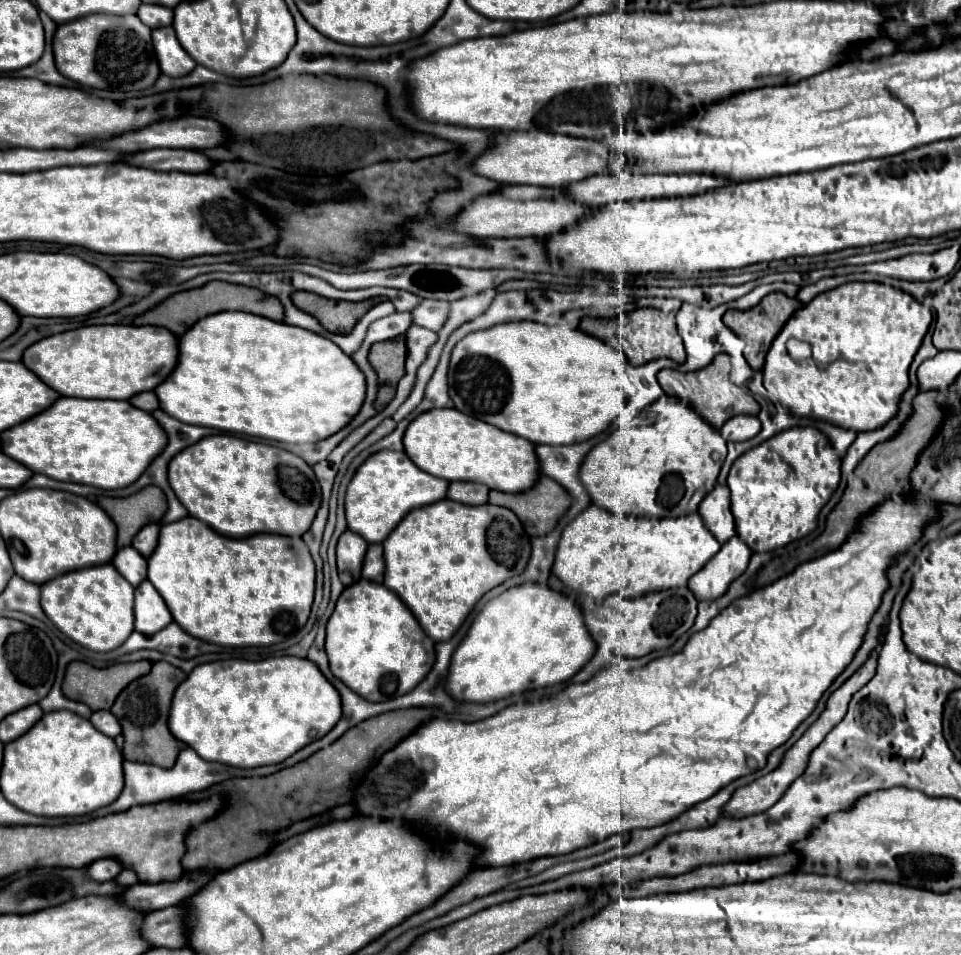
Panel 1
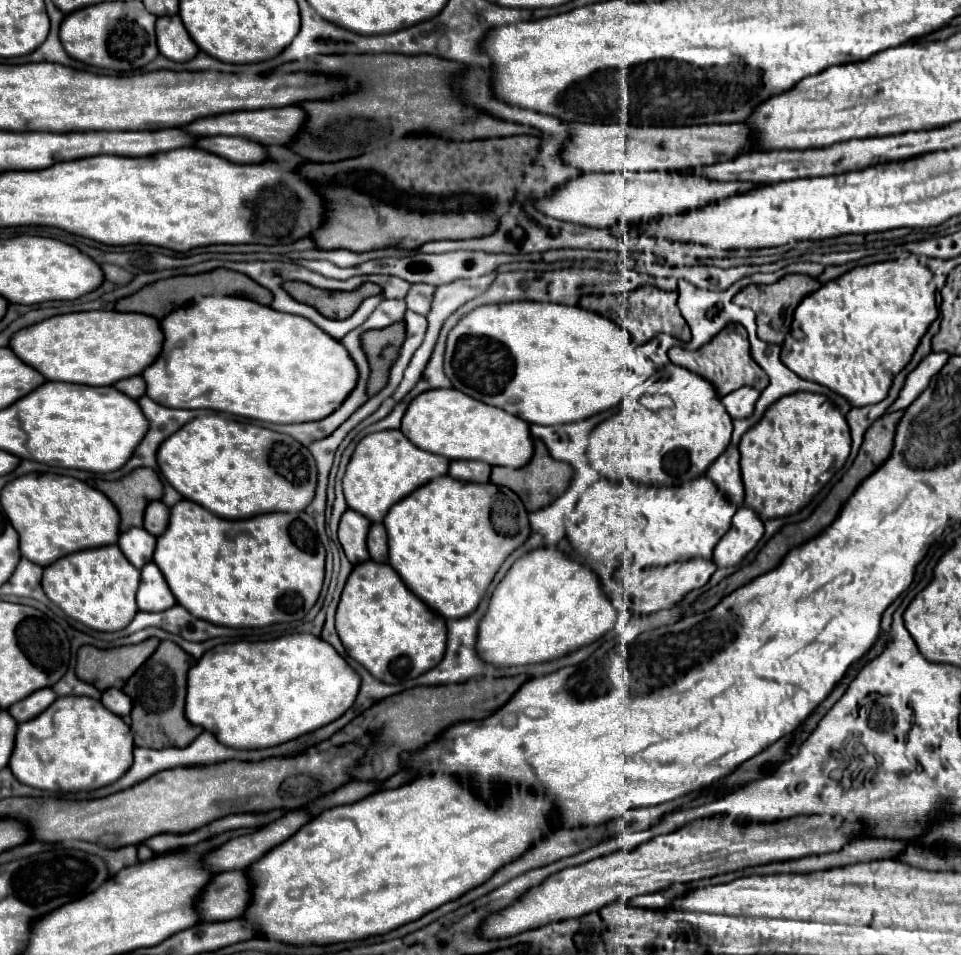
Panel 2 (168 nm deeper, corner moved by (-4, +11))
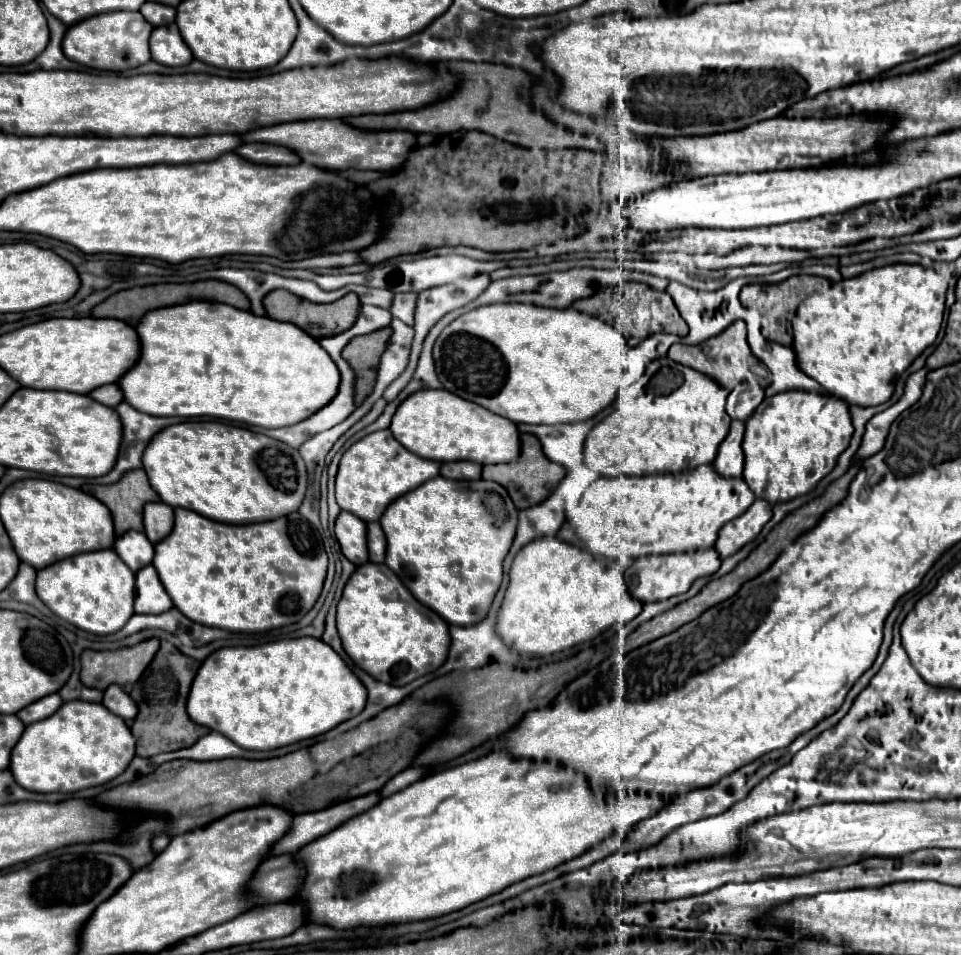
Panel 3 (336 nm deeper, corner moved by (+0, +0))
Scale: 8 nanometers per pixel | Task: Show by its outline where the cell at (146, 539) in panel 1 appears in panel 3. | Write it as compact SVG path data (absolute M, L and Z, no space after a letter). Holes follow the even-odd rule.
M166 503L144 505L144 533L152 543L162 541L174 527L174 509Z

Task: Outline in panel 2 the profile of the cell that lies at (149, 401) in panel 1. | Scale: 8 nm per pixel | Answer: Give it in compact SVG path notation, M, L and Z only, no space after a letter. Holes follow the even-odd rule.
M134 376L134 380L122 380L122 384L114 384L114 388L118 388L120 392L124 392L126 396L138 400L146 394L146 382L142 376Z

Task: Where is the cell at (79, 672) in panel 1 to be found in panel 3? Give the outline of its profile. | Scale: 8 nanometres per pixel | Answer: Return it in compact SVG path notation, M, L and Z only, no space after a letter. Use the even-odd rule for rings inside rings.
M152 637L152 639L140 641L140 643L132 645L132 647L122 647L122 649L116 649L116 651L90 651L90 649L86 649L82 653L82 673L80 673L80 679L82 679L82 683L86 687L94 687L94 689L100 689L100 691L104 691L110 683L118 683L126 691L132 691L134 683L140 679L144 669L154 659L158 647L160 647L160 639Z

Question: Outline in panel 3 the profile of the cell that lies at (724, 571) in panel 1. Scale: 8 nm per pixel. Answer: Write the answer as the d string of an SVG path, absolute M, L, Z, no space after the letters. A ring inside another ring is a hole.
M756 499L746 513L734 519L734 523L726 523L726 527L722 527L722 531L718 533L718 541L714 547L718 549L720 557L722 559L730 557L740 547L754 541L770 517L772 517L772 503Z

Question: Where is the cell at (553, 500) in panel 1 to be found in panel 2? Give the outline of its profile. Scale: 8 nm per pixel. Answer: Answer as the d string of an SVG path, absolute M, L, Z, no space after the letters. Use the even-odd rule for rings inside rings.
M536 440L536 452L534 452L534 458L530 460L528 466L518 468L518 470L492 468L490 480L492 480L494 484L506 486L506 488L510 488L512 492L516 492L516 494L520 496L522 504L526 506L526 510L528 510L528 512L536 512L536 510L542 510L542 508L550 506L558 496L562 496L562 494L566 492L566 488L570 486L572 476L574 476L572 466L566 464L566 462L554 460L554 458L548 454L546 446L544 446L540 440Z

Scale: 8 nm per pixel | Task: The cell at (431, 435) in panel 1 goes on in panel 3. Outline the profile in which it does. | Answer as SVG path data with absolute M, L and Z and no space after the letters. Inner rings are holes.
M422 389L406 397L394 417L390 431L408 451L432 461L468 459L480 465L510 463L520 453L520 437L516 425L478 403L470 403L446 389Z

